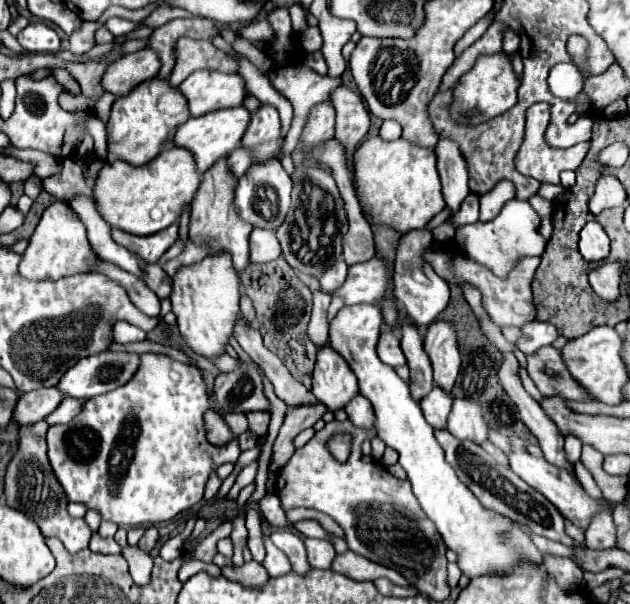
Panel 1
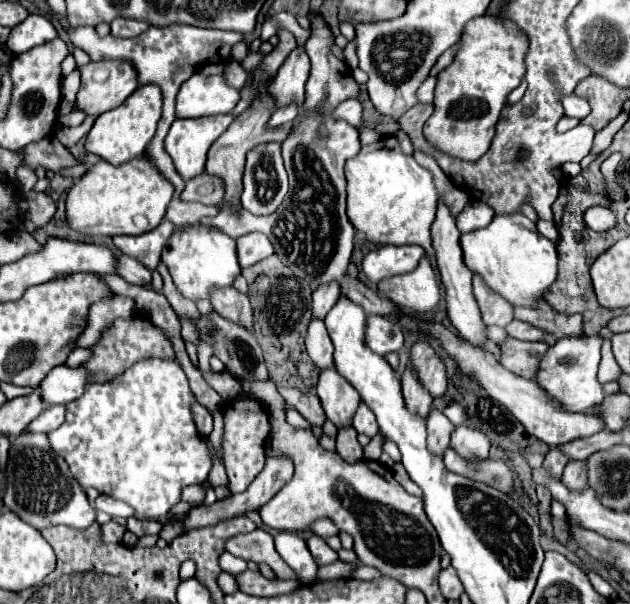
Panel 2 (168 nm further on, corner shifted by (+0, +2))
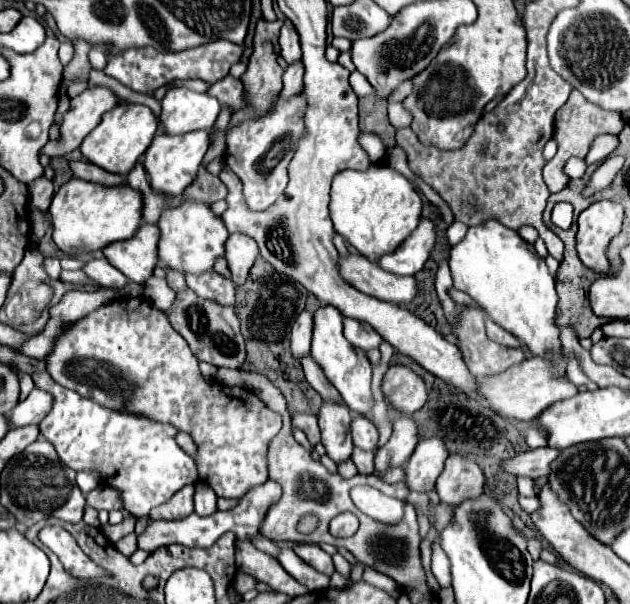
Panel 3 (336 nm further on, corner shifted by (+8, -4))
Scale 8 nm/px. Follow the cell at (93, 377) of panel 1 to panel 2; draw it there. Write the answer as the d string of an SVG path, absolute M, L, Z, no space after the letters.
M57 366L39 384L41 400L47 408L55 404L67 404L77 396L81 396L81 392L85 390L85 384L87 384L85 368Z

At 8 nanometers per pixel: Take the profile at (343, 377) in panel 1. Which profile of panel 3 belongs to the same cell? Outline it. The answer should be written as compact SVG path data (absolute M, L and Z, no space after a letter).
M323 402L319 410L321 442L325 444L327 454L335 462L347 460L351 456L353 442L349 438L349 424L351 424L351 410L345 404Z

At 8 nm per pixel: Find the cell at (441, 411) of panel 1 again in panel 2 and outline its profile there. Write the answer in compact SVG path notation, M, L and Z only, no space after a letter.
M431 410L429 418L427 418L427 448L433 456L443 456L445 450L449 448L449 438L453 432L453 424L449 422L449 418L439 412L439 410Z

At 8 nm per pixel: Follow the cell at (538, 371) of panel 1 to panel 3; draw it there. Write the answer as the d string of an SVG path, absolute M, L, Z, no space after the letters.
M461 308L461 318L455 326L467 368L475 376L493 376L523 362L525 354L521 348L501 346L485 334L483 316L483 310Z

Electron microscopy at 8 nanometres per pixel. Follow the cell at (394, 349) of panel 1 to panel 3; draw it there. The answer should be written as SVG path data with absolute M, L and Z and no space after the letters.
M345 318L343 322L345 322L345 338L355 348L361 348L363 352L367 352L367 350L379 348L379 344L383 342L383 338L373 328L369 328L369 324L357 322L357 320L351 320L351 318Z

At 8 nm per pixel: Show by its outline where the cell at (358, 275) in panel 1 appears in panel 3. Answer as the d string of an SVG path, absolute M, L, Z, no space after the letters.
M421 220L417 230L395 252L385 254L377 262L377 266L397 276L413 276L423 268L433 246L435 246L435 224L431 220Z

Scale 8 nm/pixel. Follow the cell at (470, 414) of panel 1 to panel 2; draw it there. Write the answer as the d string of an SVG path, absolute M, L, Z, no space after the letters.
M457 426L451 436L451 446L461 458L465 458L469 462L479 462L489 456L491 444L489 444L489 438L485 434L481 434L477 428Z

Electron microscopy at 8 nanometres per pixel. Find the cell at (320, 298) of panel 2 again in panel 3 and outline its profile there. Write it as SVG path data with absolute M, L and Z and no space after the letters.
M303 310L293 322L293 330L291 330L291 350L297 360L309 352L311 334L313 334L313 312Z

